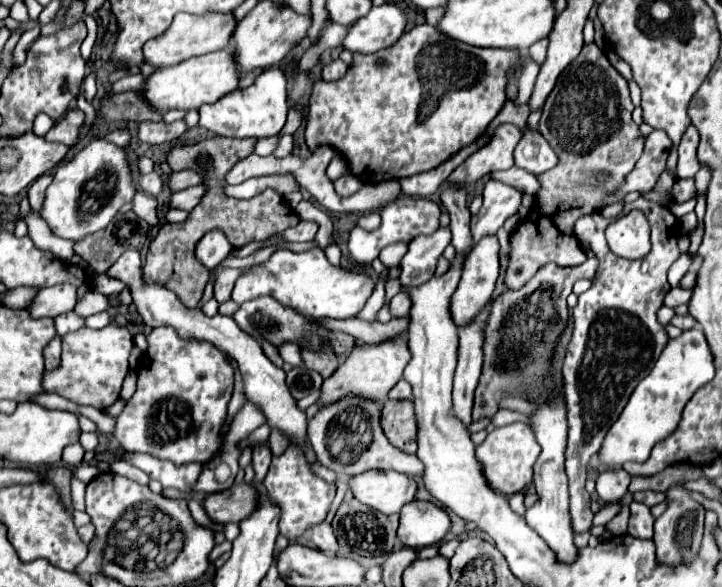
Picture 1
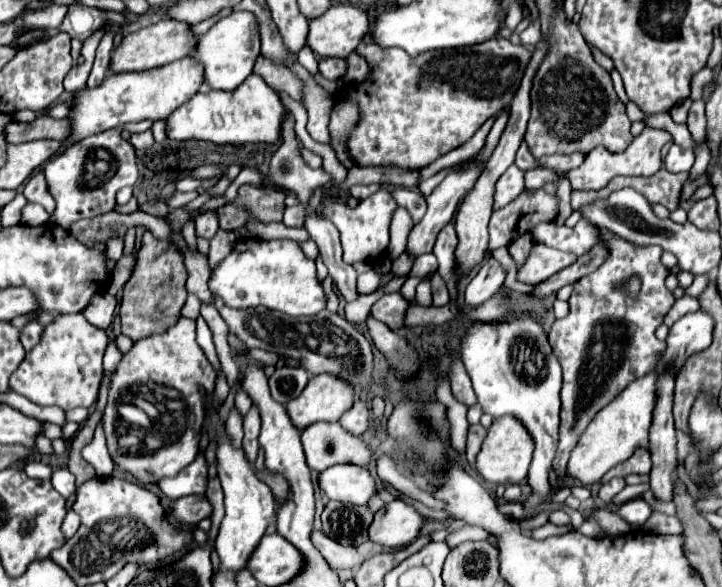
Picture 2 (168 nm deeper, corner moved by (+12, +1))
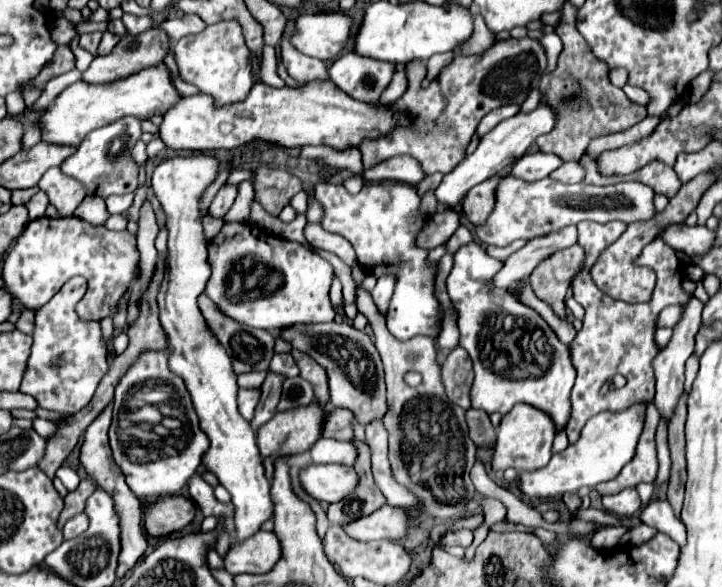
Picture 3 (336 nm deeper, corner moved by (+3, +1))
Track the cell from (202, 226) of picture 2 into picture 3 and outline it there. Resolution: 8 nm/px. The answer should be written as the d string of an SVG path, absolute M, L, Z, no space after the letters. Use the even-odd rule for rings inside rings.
M223 184L219 188L219 192L215 194L211 206L209 206L209 214L215 216L215 218L223 218L229 212L229 208L233 206L233 202L235 202L237 188L239 188L239 184Z

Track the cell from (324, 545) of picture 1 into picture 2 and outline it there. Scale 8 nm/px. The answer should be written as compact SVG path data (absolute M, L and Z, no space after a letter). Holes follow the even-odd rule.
M320 530L312 532L312 544L316 546L316 550L324 556L324 560L334 570L348 570L348 568L354 568L354 566L358 566L358 564L362 564L366 560L366 556L358 554L358 550L354 546L350 546L350 548L340 546L338 542L328 538Z

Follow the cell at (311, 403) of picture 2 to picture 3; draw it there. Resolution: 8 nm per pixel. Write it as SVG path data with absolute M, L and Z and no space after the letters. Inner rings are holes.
M313 402L305 408L295 408L295 410L287 410L287 412L277 412L265 426L261 426L257 430L257 446L261 450L263 458L287 458L287 456L297 456L303 454L307 450L311 450L311 446L319 440L321 436L321 426L323 426L323 418L325 418L325 410Z

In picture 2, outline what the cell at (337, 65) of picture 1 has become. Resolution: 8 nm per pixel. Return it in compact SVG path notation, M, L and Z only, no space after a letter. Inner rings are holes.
M322 58L318 64L322 76L330 78L330 80L338 80L342 78L344 70L346 70L346 62L342 58Z

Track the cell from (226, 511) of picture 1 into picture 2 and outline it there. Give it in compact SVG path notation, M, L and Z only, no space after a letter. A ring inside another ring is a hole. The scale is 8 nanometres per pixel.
M184 496L172 504L172 514L178 522L196 526L200 520L212 516L212 504L206 496Z

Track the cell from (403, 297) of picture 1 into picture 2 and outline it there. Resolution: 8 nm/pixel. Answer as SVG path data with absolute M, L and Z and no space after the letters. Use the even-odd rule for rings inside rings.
M408 278L406 282L404 282L404 286L402 286L402 290L400 290L400 294L408 300L408 302L412 302L414 300L414 294L416 294L416 286L418 286L418 282L420 282L422 278Z

